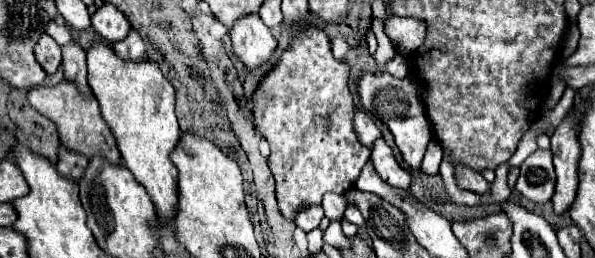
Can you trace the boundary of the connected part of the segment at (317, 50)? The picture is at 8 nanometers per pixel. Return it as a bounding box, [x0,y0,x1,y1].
[253,24,369,220]

